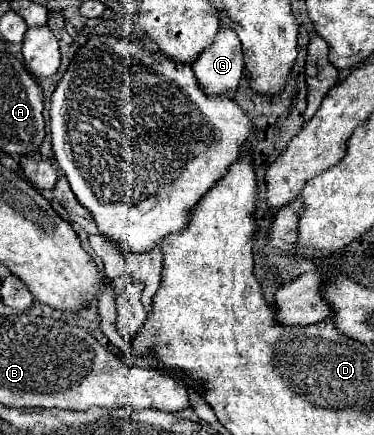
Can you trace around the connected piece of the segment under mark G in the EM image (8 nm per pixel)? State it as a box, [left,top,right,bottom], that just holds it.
[193,27,243,97]

